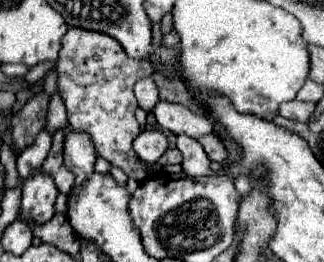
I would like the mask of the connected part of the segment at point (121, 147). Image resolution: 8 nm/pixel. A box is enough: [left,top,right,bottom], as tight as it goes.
[57,28,153,182]

